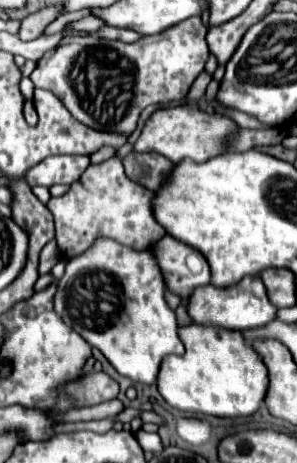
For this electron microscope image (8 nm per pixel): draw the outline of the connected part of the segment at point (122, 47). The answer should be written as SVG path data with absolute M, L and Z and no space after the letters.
M192 16L156 36L142 36L140 40L130 44L120 40L104 40L94 34L64 36L54 50L46 52L38 60L34 72L30 74L30 80L34 82L36 88L50 90L54 96L58 96L60 102L70 110L70 114L82 124L94 130L132 134L136 130L138 116L146 106L182 100L188 94L192 82L204 70L204 64L210 56L206 44L206 32L208 28L200 20L200 16Z

